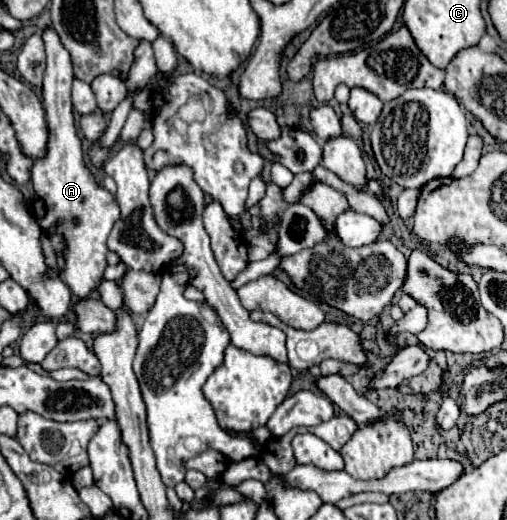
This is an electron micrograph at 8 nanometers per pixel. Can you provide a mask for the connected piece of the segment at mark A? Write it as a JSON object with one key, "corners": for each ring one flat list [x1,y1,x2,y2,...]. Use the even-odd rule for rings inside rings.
{"corners":[[43,29,43,43,47,53,47,69,43,77,43,107,49,125,49,145,47,155,33,165,33,215,41,227,61,223,59,231,67,241,65,267,61,271,61,277,77,299,85,299,91,291,97,289,103,279,109,253,107,237,113,229,113,223,119,219,119,205,115,205,115,197,109,191,99,189,83,161,81,139,77,137,71,107,71,57,59,41,55,29],[71,219,77,219,77,223,73,223]]}

